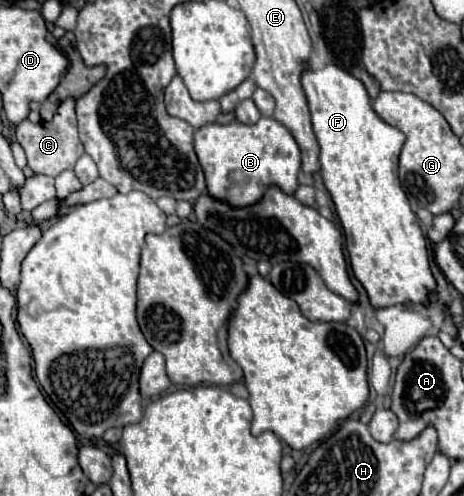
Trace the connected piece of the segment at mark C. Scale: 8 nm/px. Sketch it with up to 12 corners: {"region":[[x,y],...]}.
{"region":[[75,99],[51,121],[17,125],[35,173],[57,177],[83,155]]}

